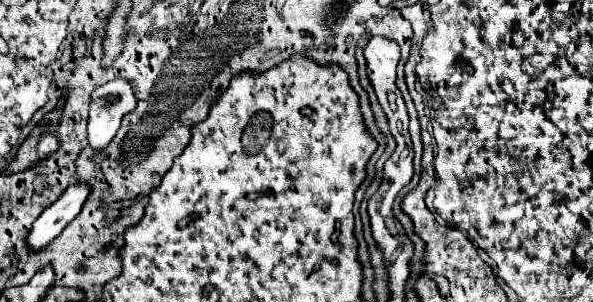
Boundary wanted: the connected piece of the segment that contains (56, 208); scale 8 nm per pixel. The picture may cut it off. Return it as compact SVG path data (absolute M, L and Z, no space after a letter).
M81 182L71 184L63 192L63 196L57 202L53 202L49 208L45 208L41 216L33 222L33 228L27 234L27 246L31 250L41 250L49 242L53 242L53 238L57 238L63 232L63 228L79 214L87 194L89 194L87 184Z

